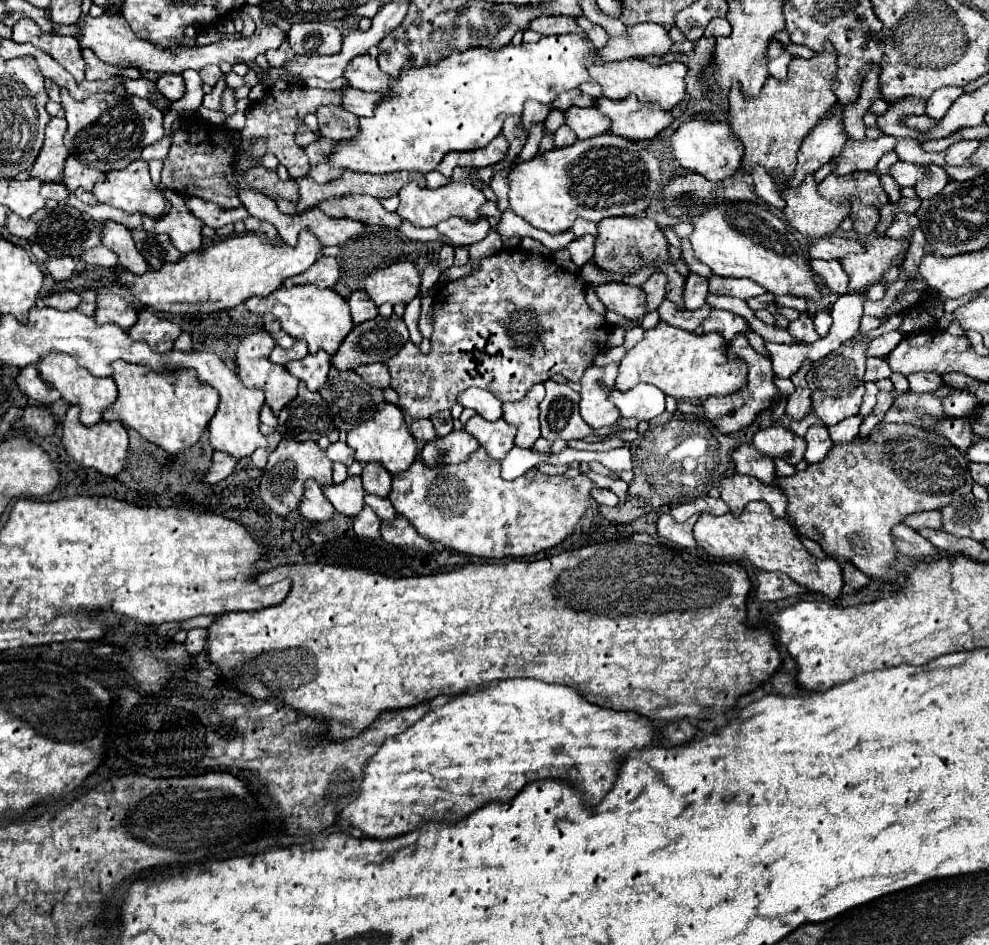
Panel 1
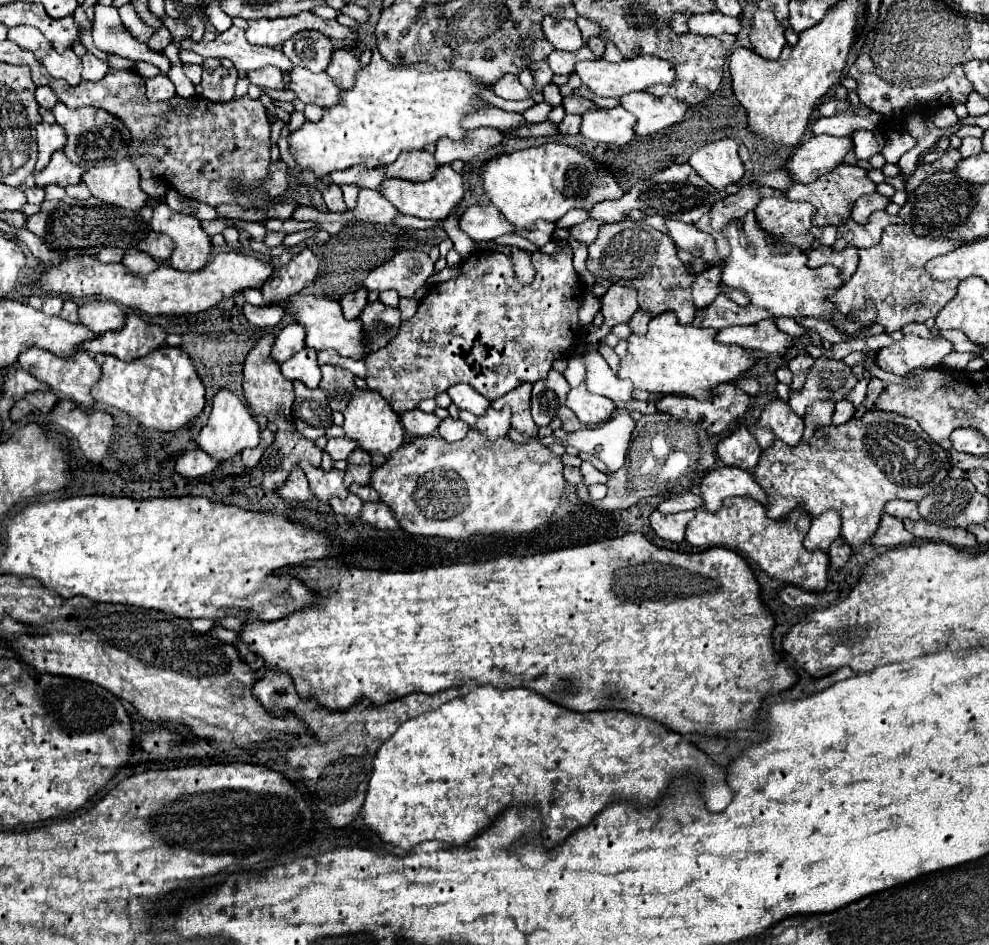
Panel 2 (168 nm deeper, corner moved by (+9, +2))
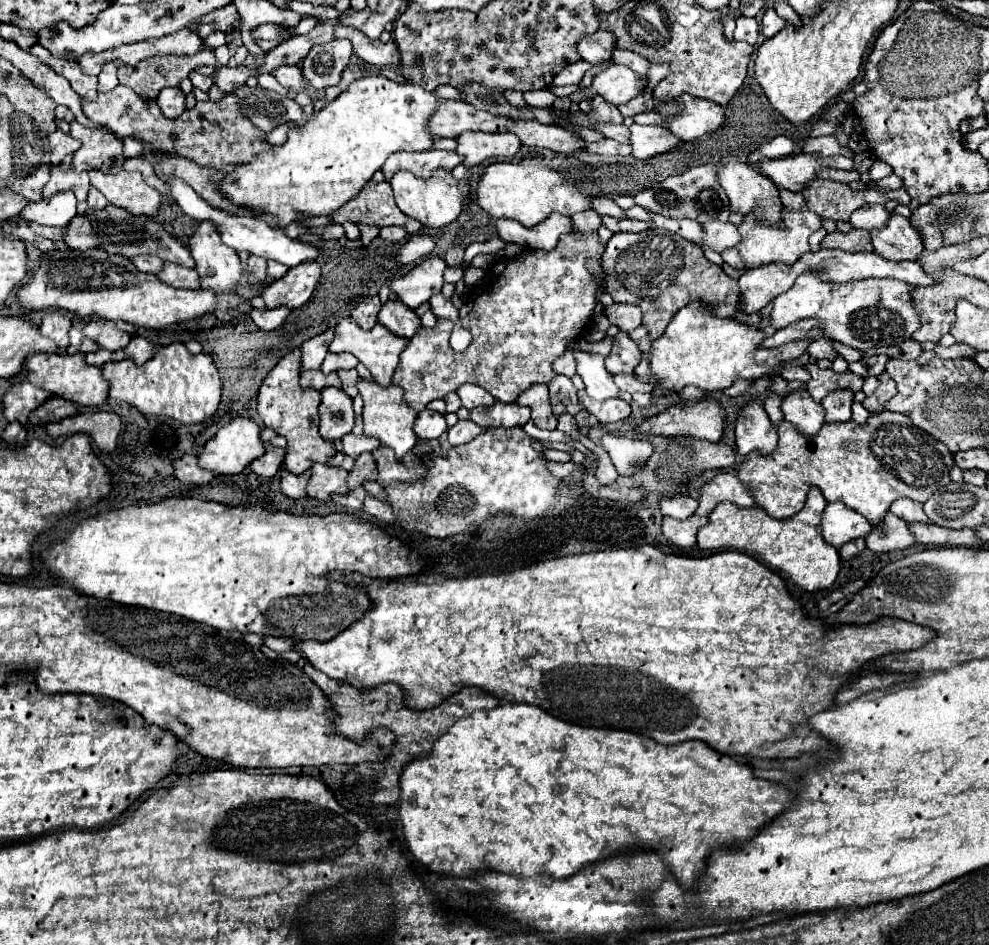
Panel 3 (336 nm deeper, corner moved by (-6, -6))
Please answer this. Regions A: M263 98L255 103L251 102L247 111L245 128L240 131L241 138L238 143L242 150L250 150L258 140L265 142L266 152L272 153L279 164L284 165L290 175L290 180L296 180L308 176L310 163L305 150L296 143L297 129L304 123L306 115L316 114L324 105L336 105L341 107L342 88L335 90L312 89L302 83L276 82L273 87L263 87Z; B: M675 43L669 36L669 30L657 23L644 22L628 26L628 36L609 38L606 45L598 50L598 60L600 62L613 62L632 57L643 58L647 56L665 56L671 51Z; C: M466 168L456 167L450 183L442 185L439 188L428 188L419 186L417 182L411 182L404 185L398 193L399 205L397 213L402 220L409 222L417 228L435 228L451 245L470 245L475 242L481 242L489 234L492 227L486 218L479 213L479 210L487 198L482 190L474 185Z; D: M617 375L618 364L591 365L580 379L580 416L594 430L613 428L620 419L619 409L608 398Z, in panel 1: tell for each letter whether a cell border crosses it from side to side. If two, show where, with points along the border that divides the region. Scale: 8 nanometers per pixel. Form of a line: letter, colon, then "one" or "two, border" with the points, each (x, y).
A: one
B: one
C: two, border (483, 218), (470, 221), (453, 215), (441, 220), (433, 227)
D: one

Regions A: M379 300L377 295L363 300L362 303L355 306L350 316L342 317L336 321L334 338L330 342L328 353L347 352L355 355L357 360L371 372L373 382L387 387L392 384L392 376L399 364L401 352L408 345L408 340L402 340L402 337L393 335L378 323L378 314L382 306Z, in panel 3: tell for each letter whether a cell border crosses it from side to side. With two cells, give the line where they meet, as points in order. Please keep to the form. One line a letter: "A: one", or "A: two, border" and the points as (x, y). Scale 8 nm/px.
A: two, border (349, 316), (365, 330), (377, 323)

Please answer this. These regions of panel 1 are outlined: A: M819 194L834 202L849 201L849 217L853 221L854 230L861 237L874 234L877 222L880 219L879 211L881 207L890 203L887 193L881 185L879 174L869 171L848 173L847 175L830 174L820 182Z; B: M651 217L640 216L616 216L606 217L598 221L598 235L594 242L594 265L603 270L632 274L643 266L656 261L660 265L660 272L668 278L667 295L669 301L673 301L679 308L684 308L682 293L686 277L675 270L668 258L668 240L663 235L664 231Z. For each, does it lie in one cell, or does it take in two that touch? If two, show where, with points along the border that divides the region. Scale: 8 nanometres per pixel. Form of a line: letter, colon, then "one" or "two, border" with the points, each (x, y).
A: one
B: one

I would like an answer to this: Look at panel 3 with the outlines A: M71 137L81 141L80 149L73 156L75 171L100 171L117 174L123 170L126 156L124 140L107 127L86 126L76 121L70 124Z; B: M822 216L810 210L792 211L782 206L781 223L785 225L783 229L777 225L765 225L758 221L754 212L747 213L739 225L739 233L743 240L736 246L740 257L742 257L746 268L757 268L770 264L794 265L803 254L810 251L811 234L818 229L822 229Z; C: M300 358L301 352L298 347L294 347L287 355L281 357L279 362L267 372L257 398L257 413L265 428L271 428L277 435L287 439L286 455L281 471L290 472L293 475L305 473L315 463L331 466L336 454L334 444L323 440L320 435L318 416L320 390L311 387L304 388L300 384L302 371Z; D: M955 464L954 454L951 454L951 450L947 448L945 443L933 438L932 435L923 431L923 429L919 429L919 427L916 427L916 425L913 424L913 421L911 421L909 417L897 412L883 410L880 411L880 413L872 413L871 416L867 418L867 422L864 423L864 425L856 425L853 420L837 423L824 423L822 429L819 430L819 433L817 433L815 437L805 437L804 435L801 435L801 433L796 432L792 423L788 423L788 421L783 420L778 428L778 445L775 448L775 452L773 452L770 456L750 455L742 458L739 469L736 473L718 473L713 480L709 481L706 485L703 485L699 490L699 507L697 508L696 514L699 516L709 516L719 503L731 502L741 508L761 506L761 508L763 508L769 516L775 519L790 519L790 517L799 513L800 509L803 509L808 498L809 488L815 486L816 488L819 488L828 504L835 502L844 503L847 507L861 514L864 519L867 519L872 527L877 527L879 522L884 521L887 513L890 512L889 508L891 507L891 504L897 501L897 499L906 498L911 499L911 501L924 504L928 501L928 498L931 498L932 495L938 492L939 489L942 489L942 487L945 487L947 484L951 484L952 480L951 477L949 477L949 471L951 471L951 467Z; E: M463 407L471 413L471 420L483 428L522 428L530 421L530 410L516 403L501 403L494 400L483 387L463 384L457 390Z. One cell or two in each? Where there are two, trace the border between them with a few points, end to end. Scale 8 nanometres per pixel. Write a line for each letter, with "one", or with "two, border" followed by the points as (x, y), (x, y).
A: one
B: one
C: one
D: two, border (735, 473), (752, 492), (752, 496), (758, 505)
E: two, border (496, 402), (490, 406), (477, 406), (470, 412)

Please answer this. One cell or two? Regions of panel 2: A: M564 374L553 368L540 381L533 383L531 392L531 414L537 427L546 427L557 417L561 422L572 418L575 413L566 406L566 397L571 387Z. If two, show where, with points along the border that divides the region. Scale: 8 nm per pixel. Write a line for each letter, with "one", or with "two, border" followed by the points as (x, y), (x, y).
A: one

